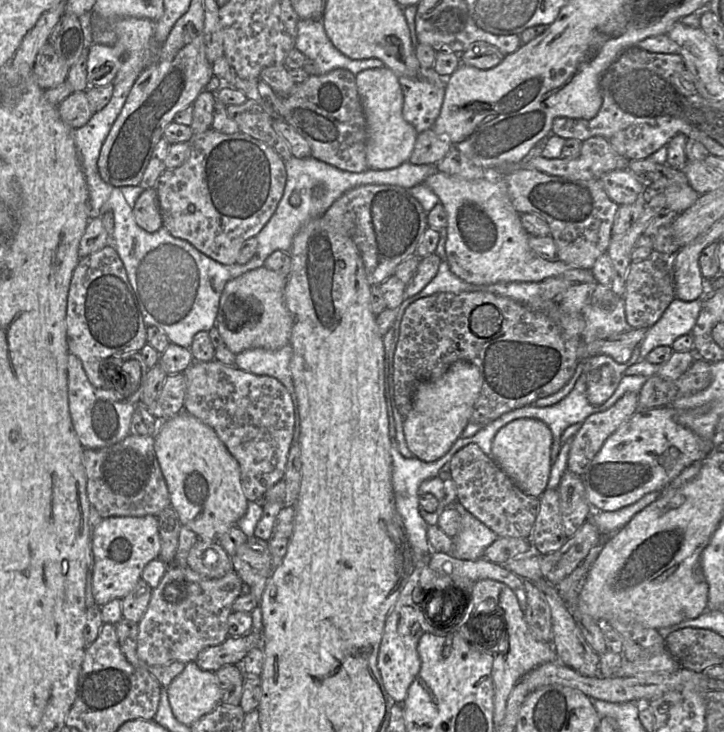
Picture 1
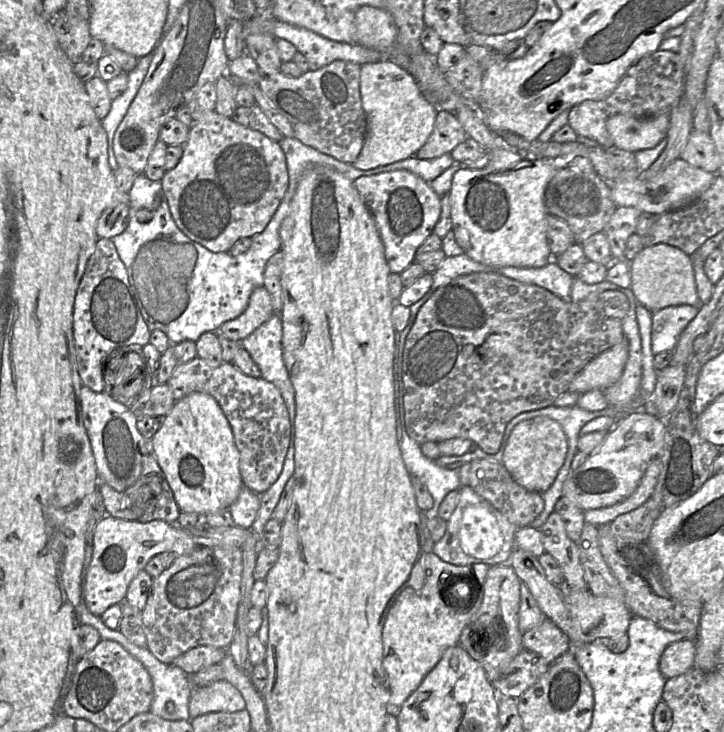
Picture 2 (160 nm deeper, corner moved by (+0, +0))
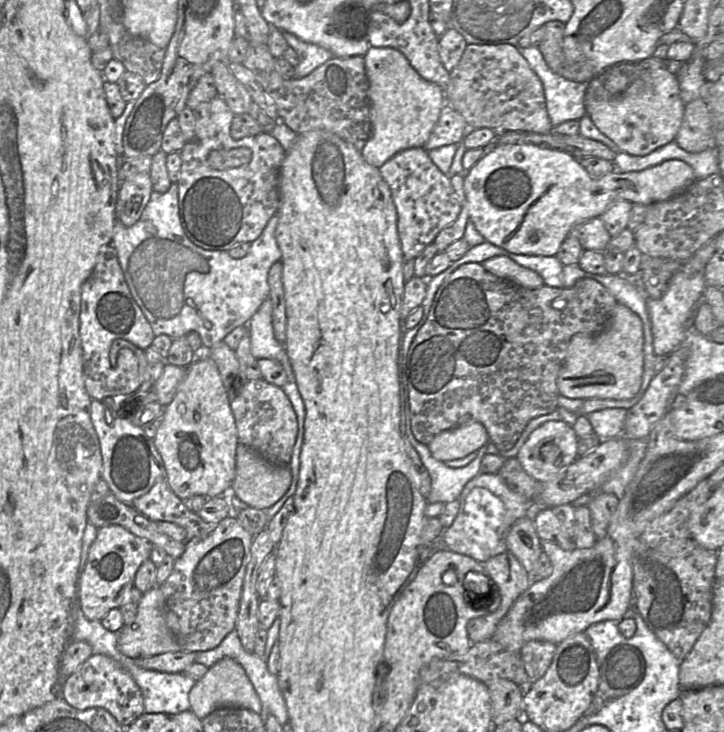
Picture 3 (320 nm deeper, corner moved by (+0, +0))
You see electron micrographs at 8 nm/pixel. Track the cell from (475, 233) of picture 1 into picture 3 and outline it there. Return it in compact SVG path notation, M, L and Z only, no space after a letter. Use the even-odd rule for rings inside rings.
M493 143L487 148L478 149L485 149L485 155L464 173L469 220L485 241L514 254L555 256L576 225L601 217L613 201L627 200L632 204L648 206L680 194L696 181L693 168L678 159L670 159L642 171L622 173L615 167L613 172L605 176L593 178L579 159L557 149L533 144L493 146Z

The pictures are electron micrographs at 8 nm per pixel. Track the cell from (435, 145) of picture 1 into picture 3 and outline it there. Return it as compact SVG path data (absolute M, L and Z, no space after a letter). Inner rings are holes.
M446 102L434 129L423 147L425 150L430 151L445 145L459 144L467 131L468 125L464 117Z

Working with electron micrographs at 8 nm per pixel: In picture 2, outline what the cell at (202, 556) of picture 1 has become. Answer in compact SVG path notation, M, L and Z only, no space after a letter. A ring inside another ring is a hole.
M105 515L95 526L92 540L92 561L83 583L83 602L88 610L101 616L110 606L125 601L128 587L134 577L144 570L155 555L174 552L186 555L197 548L191 533L164 520L140 522Z

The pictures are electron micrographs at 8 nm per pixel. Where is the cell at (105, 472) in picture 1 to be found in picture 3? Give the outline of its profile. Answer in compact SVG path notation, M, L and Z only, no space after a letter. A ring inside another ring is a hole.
M166 478L158 480L146 494L135 499L132 506L150 521L170 522L182 527L187 533L187 540L204 538L217 526L203 521L195 512L189 510L183 500L171 490Z

